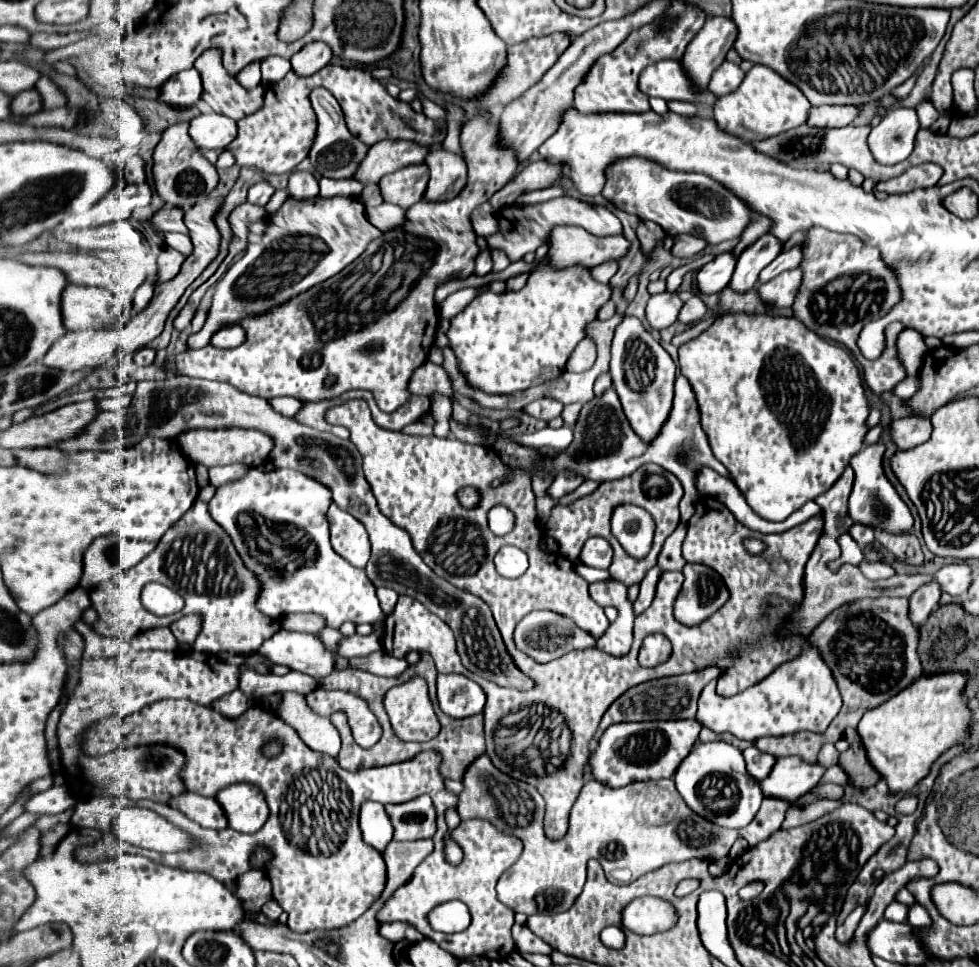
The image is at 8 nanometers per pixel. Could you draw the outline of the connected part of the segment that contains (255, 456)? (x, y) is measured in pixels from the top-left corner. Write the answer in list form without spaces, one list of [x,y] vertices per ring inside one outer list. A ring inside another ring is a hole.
[[[192,429],[188,433],[178,435],[178,445],[182,447],[182,453],[188,455],[188,459],[200,461],[208,468],[212,465],[228,465],[228,463],[244,463],[248,467],[258,467],[264,461],[268,461],[268,451],[272,449],[272,441],[268,435],[254,431],[254,429]]]

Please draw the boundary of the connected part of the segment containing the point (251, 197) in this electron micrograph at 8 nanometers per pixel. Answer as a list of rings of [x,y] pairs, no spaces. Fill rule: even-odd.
[[[260,181],[260,183],[256,183],[256,185],[252,185],[250,187],[250,191],[248,191],[248,201],[250,203],[254,203],[254,205],[266,205],[268,201],[270,201],[270,197],[274,195],[274,187],[270,185],[270,183],[266,183],[266,181]]]

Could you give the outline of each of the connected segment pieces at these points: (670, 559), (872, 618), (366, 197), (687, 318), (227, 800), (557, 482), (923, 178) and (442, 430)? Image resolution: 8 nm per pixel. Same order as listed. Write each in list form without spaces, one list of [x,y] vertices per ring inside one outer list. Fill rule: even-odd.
[[[680,523],[676,527],[676,531],[664,541],[664,547],[658,555],[658,567],[660,569],[674,569],[674,571],[680,571],[684,567],[684,559],[682,559],[682,553],[680,553],[680,547],[682,547],[682,541],[684,541],[684,535],[686,535],[686,525]]]
[[[876,597],[876,599],[858,599],[854,603],[842,605],[838,609],[834,609],[808,637],[808,643],[812,647],[816,647],[824,659],[824,663],[830,667],[836,685],[840,689],[842,695],[842,709],[836,715],[836,719],[828,725],[828,729],[824,733],[792,733],[786,737],[760,737],[754,741],[754,745],[762,751],[762,753],[770,753],[776,757],[788,757],[788,755],[798,755],[802,759],[806,759],[808,763],[816,763],[816,757],[820,753],[820,747],[824,743],[836,743],[846,727],[856,727],[858,721],[862,719],[864,711],[870,707],[878,707],[880,703],[888,701],[890,697],[894,697],[896,693],[900,693],[902,689],[906,689],[908,685],[912,685],[918,675],[922,675],[922,667],[916,655],[916,645],[918,645],[918,629],[910,623],[908,615],[908,599],[904,597]]]
[[[374,184],[366,185],[360,197],[365,206],[369,207],[380,205],[383,202],[379,186]]]
[[[694,295],[694,297],[690,297],[690,299],[682,305],[682,309],[680,309],[680,313],[678,313],[678,323],[684,323],[684,325],[694,323],[694,321],[702,319],[704,313],[706,313],[706,305],[702,303],[700,297]]]
[[[236,783],[220,789],[216,797],[230,819],[230,829],[240,833],[256,833],[266,823],[268,805],[258,787],[250,783]]]
[[[558,475],[558,479],[554,479],[552,485],[548,487],[548,495],[552,499],[558,499],[558,497],[574,491],[580,483],[582,483],[582,479],[570,479],[570,475]]]
[[[922,163],[916,167],[910,167],[906,173],[876,183],[874,189],[884,191],[884,193],[908,193],[920,187],[934,187],[938,183],[938,179],[942,177],[942,167],[936,163]]]
[[[440,393],[430,395],[430,413],[436,421],[434,425],[434,435],[436,437],[446,437],[450,433],[450,419],[452,419],[452,399],[450,397],[442,397]]]

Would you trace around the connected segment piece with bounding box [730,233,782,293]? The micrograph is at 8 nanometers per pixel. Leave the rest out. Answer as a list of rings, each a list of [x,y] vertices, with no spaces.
[[[770,233],[762,235],[754,245],[750,245],[736,263],[730,289],[736,293],[746,293],[756,287],[760,271],[776,259],[776,255],[782,251],[782,241],[774,239]]]

